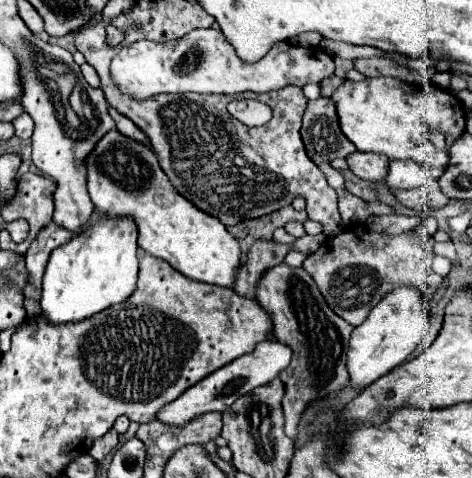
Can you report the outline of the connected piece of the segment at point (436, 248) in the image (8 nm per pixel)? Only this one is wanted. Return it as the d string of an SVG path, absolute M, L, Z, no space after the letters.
M450 240L444 242L444 244L436 242L436 244L432 246L432 252L434 252L434 254L440 254L440 256L446 256L446 258L450 258L452 262L456 262L456 248L454 248L454 244L452 244Z

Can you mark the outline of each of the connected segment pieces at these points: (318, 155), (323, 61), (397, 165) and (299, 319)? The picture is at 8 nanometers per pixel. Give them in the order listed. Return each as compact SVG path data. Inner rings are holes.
M318 98L306 106L302 120L302 142L308 156L316 164L346 158L356 150L354 144L340 132L336 104L332 98Z
M200 28L192 30L186 36L170 42L150 42L150 40L138 40L132 46L122 48L110 66L112 82L118 86L118 90L134 100L148 100L150 96L162 94L162 92L200 92L200 94L238 94L238 92L272 92L280 90L288 84L294 86L306 86L310 82L320 82L334 74L334 60L330 54L326 54L320 48L302 48L288 42L278 42L272 46L272 52L268 52L262 60L250 64L244 62L234 46L224 38L224 34L218 28Z
M394 160L388 166L388 174L384 178L384 184L392 190L410 190L410 188L418 188L428 178L430 178L430 170L424 168L422 164L408 162L408 160L406 162Z
M286 264L268 268L256 282L256 300L260 306L264 306L264 310L272 314L274 336L278 340L284 340L284 344L292 344L292 350L296 352L288 370L280 374L280 380L286 388L286 394L282 398L286 416L284 430L290 438L294 438L300 412L314 398L336 392L348 382L350 376L346 370L346 354L352 326L332 312L316 282L304 268L292 268Z

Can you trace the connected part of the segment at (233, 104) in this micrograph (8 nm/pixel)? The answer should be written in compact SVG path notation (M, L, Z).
M233 100L228 104L228 112L248 127L261 126L272 118L272 109L256 100Z

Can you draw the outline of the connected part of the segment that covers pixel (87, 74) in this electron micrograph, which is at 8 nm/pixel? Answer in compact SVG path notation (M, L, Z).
M82 64L82 66L80 66L80 70L82 70L82 76L84 76L84 80L86 80L90 86L94 88L100 87L100 78L98 78L96 70L94 70L90 64Z

